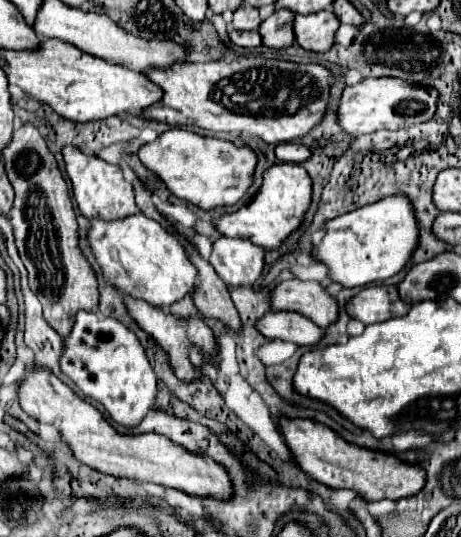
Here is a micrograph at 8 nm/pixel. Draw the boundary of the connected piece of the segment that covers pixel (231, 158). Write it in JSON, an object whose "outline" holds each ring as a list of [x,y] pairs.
{"outline":[[[181,128],[167,130],[155,142],[141,146],[137,156],[165,182],[173,196],[201,210],[233,206],[253,184],[257,168],[257,154],[249,146],[235,146],[229,140],[199,136]]]}

